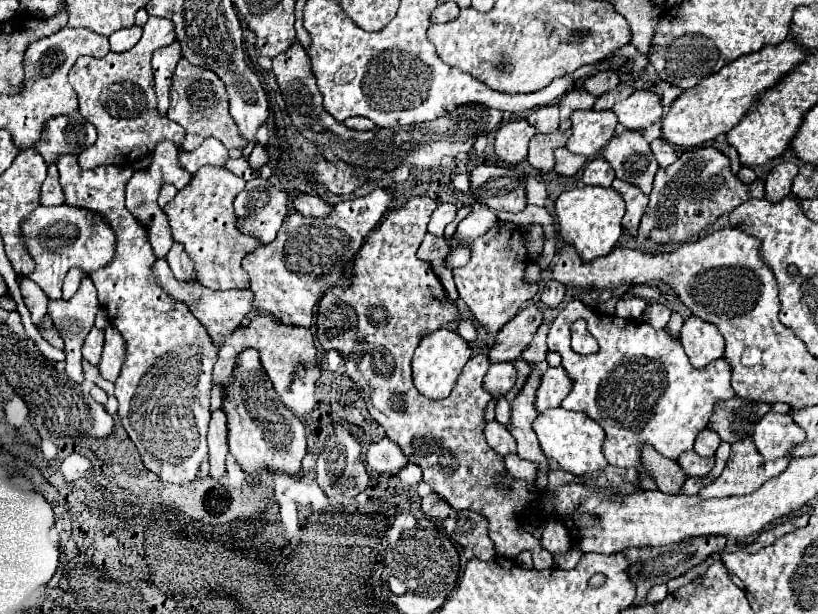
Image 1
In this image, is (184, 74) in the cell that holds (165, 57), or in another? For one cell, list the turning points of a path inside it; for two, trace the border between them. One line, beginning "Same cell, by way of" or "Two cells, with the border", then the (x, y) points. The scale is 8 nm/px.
Two cells, with the border (167, 115), (169, 110), (169, 91), (173, 71), (176, 69), (178, 62), (183, 57)

